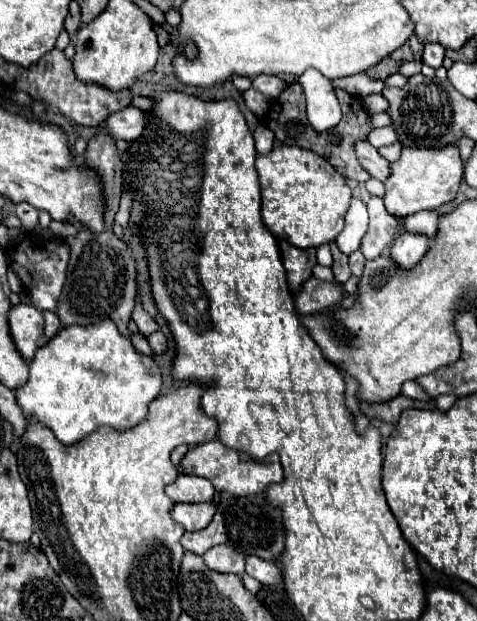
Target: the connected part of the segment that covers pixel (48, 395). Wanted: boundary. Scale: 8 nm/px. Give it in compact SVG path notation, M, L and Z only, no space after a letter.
M100 321L98 325L72 325L64 327L52 337L36 357L30 361L30 377L24 387L16 389L18 405L24 411L24 417L36 417L48 425L60 443L72 445L102 425L114 429L130 429L148 415L148 405L160 395L162 373L158 363L152 357L138 353L130 341L118 333L112 321Z

